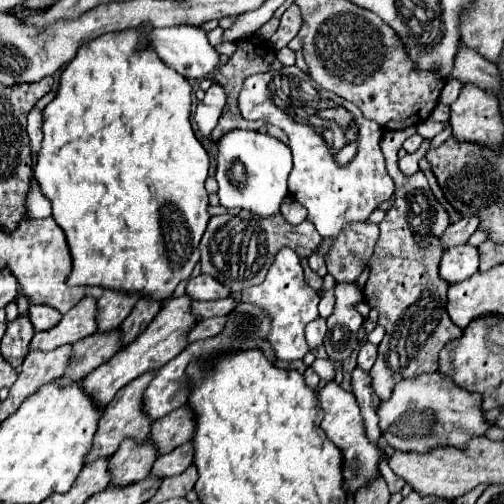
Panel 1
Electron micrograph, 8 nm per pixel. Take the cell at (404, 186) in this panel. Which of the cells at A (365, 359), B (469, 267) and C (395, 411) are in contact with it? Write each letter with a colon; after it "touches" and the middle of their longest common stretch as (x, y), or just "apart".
A: touches (375, 360)
B: touches (438, 269)
C: touches (407, 378)

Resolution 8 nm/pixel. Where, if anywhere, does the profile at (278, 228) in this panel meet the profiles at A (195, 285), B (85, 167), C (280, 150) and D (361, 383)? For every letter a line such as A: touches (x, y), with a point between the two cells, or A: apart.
A: touches (218, 281)
B: touches (201, 238)
C: touches (257, 215)
D: apart

